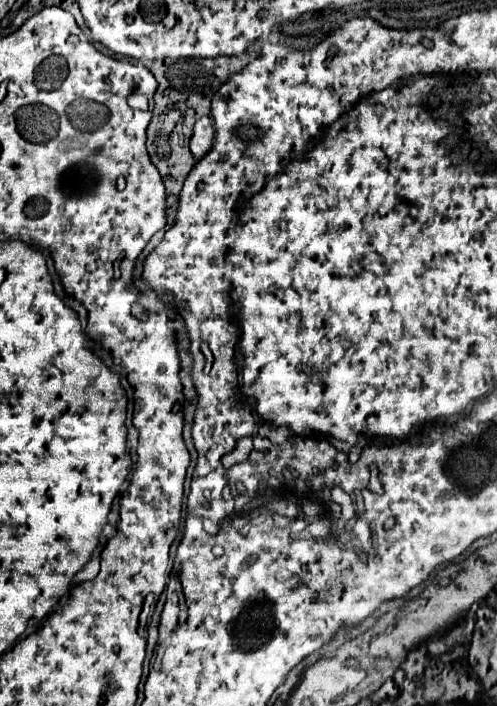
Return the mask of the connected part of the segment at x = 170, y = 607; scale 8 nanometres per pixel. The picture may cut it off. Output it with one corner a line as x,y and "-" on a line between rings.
167,602
167,604
165,604
165,610
163,610
163,614
161,614
161,622
167,622
167,624
179,622
179,624
183,624
183,622
179,620
179,612
181,612
179,602

